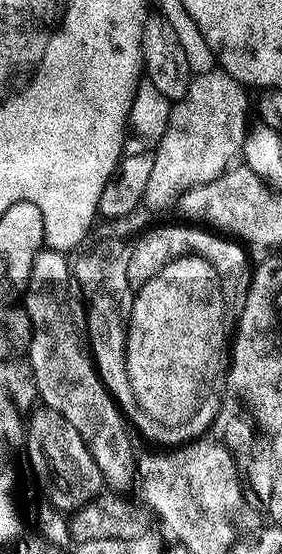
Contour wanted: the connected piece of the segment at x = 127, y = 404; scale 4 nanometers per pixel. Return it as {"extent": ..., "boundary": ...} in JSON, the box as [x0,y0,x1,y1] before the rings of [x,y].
{"extent":[89,350,221,448],"boundary":[[[89,350],[91,360],[95,364],[95,370],[99,374],[99,378],[103,382],[103,387],[111,393],[111,398],[115,405],[119,407],[119,413],[132,427],[136,426],[145,437],[151,442],[156,442],[159,448],[183,448],[186,442],[191,442],[194,438],[199,438],[211,425],[216,425],[217,419],[221,414],[221,406],[218,401],[215,402],[210,396],[204,397],[199,403],[199,407],[193,412],[193,416],[189,416],[189,420],[185,420],[181,424],[173,424],[166,426],[161,424],[153,416],[149,416],[149,412],[145,412],[145,408],[141,408],[137,404],[137,400],[133,396],[133,384],[129,384],[129,368],[127,367],[127,350]]]}

